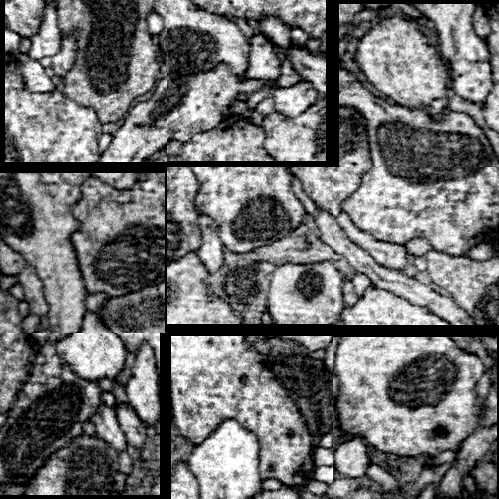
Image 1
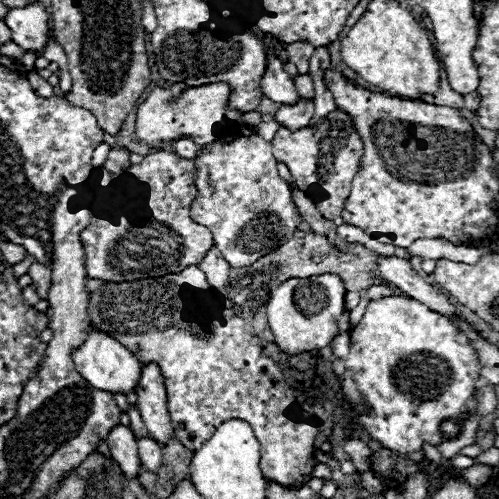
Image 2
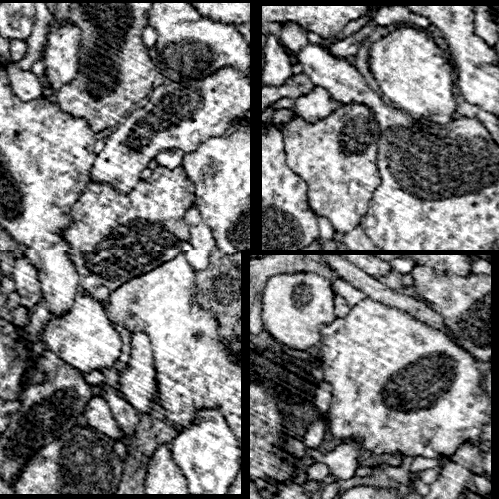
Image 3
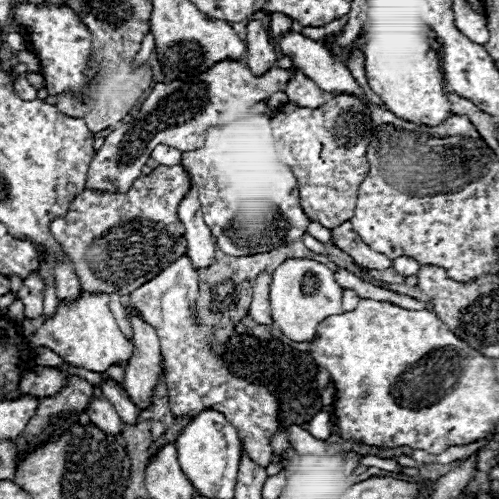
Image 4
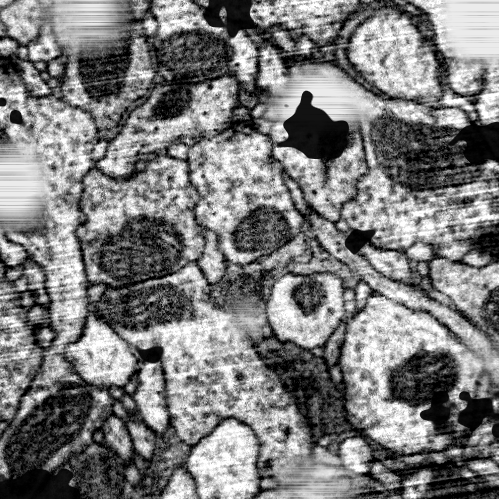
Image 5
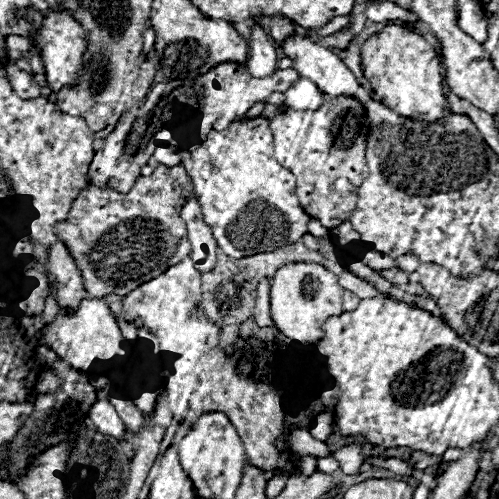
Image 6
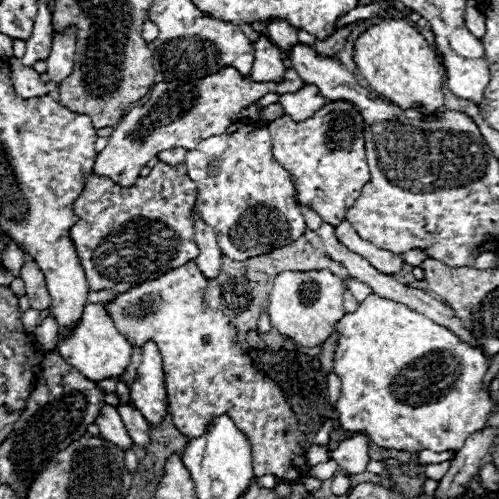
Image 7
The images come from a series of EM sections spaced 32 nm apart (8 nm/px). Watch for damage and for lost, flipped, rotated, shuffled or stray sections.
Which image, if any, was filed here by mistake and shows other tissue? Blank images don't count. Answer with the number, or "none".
none

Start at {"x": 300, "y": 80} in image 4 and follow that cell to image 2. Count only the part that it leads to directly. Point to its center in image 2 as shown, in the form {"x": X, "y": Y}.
{"x": 297, "y": 116}

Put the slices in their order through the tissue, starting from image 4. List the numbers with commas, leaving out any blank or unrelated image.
4, 6, 3, 7, 1, 5, 2

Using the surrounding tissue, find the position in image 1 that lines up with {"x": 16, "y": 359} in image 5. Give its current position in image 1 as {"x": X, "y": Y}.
{"x": 10, "y": 355}

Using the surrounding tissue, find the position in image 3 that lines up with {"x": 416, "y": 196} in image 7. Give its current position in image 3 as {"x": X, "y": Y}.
{"x": 428, "y": 201}

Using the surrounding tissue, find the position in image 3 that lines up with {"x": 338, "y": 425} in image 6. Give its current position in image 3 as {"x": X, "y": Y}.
{"x": 330, "y": 430}

